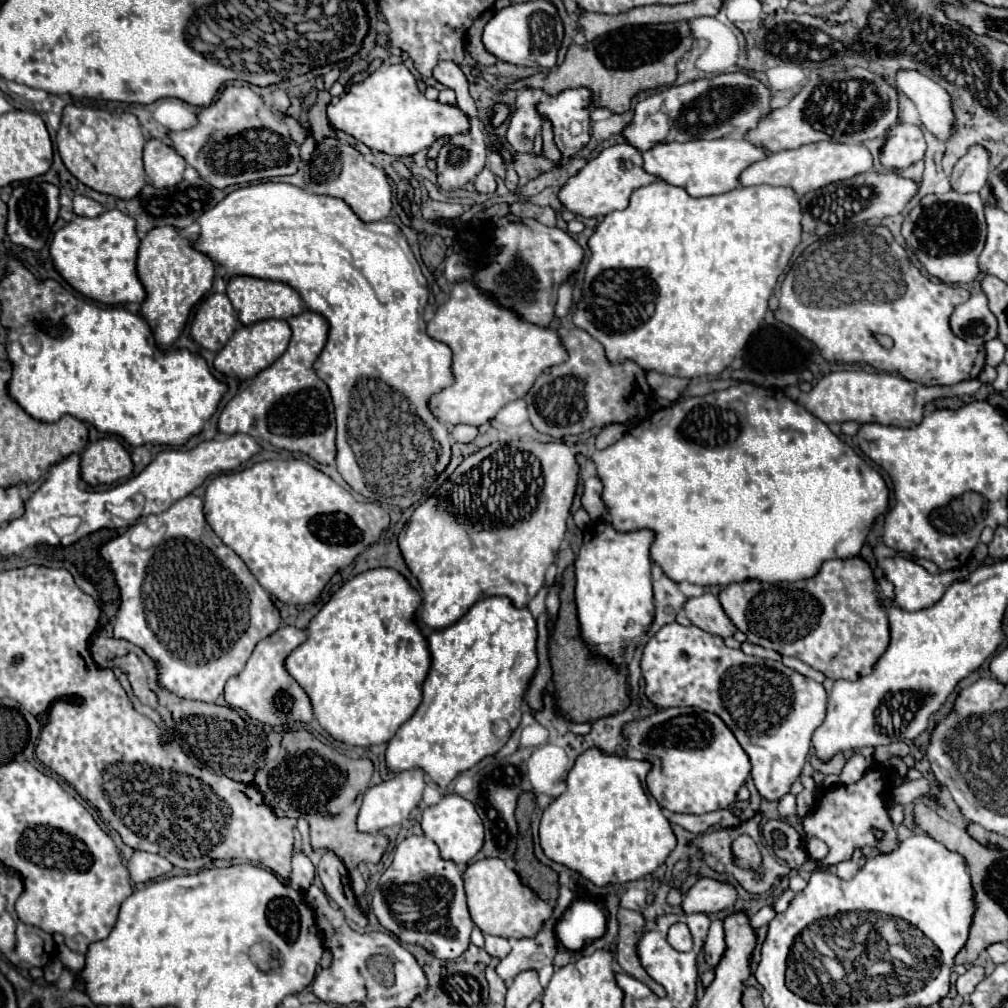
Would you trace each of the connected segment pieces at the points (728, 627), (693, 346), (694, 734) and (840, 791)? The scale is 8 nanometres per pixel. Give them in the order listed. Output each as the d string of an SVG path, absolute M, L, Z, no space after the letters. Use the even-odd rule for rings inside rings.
M703 593L701 597L691 597L685 603L685 613L693 625L697 625L699 629L711 635L727 639L737 633L737 627L725 615L719 599L711 593Z
M655 181L651 185L639 187L631 195L631 203L623 211L609 213L595 229L595 233L589 239L591 259L585 265L583 281L577 287L579 299L575 303L575 315L573 321L577 327L585 329L589 335L599 339L607 351L607 359L611 363L621 363L623 359L635 359L643 369L647 371L659 371L665 375L677 375L677 377L703 377L703 375L719 375L741 351L749 339L749 335L759 327L761 319L767 313L769 297L773 295L773 289L777 285L779 275L785 271L795 247L801 241L803 227L801 227L801 203L799 195L791 187L771 187L771 185L759 185L759 187L739 187L731 193L713 195L713 197L691 197L683 187L669 185L665 181Z
M671 707L639 721L627 723L623 733L629 739L627 757L645 759L653 767L647 775L647 789L657 803L671 813L703 815L727 809L739 787L751 775L749 755L739 745L725 721L699 707Z
M873 767L869 769L857 783L851 785L837 785L823 793L819 799L815 811L807 817L803 817L803 845L809 843L809 839L817 837L827 843L829 853L825 859L817 861L819 869L829 869L841 861L849 861L855 853L855 849L871 847L879 853L893 853L897 849L897 831L889 817L887 807L887 793L889 793L889 773ZM873 829L883 831L883 839L877 839L873 835Z

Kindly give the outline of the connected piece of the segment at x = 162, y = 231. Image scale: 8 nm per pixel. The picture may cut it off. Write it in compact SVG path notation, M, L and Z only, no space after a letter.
M173 225L153 227L139 245L137 275L147 291L147 299L141 305L141 315L147 319L157 343L169 347L183 331L193 305L211 289L215 263L205 253L193 247L193 239L181 237L181 231Z

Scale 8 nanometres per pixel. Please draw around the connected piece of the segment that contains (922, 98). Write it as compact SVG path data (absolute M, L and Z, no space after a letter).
M899 69L895 73L895 83L917 107L919 123L939 141L947 143L957 131L957 119L947 89L913 69Z

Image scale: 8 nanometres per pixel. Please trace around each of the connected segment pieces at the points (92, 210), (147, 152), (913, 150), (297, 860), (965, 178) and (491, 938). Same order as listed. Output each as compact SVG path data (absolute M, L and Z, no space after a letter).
M77 195L73 199L73 211L75 211L75 215L81 215L81 217L97 217L103 213L103 207L89 197Z
M149 139L143 149L145 173L155 187L173 187L183 177L185 159L159 139Z
M897 123L887 137L881 153L881 163L891 169L905 169L911 163L923 159L925 137L921 127L911 123Z
M293 853L291 857L291 875L289 885L295 891L305 891L315 879L315 867L303 853Z
M971 145L969 151L957 161L953 175L951 175L951 185L959 193L969 193L969 191L981 191L983 185L987 183L989 177L989 151L983 145Z
M485 935L485 951L491 957L499 957L503 959L507 955L507 951L511 951L511 945L505 937L495 937L495 935Z

